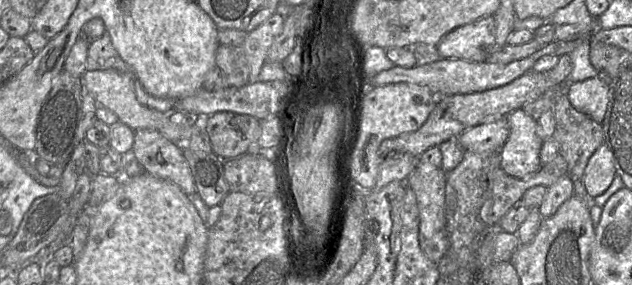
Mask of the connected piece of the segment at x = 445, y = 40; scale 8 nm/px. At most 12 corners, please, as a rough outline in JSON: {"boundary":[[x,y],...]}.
{"boundary":[[487,16],[447,33],[442,59],[484,62],[496,22]]}

